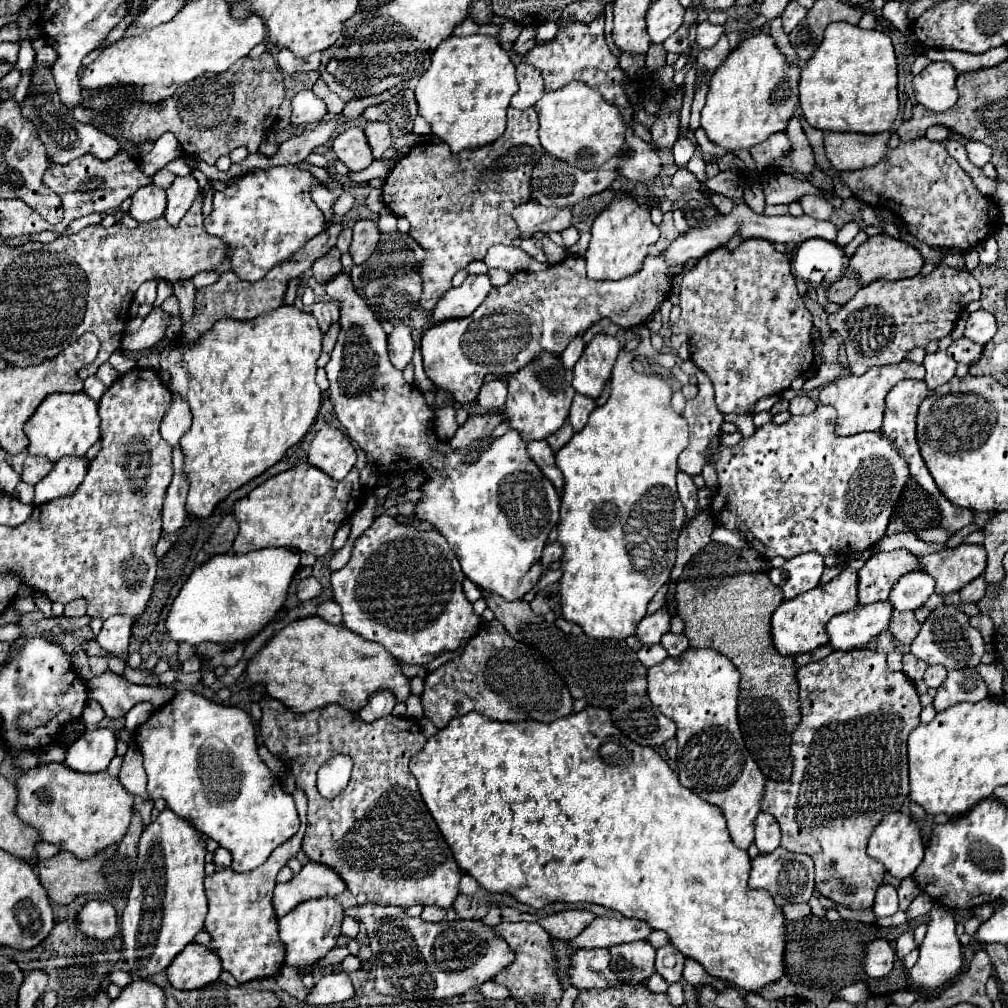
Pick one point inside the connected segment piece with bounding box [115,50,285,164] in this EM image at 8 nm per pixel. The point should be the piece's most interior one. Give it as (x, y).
(209, 121)

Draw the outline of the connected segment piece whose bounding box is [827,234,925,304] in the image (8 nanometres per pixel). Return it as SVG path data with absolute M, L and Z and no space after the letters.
M879 234L879 236L871 236L867 242L863 242L857 252L851 256L849 260L849 266L845 270L845 274L829 286L827 290L827 298L829 302L835 302L835 304L845 304L847 300L851 300L855 296L857 290L861 290L865 284L873 282L873 280L901 280L901 278L913 278L919 274L921 266L923 266L923 256L917 248L913 248L911 244L903 242L903 240L897 240L897 238L891 238L887 234Z

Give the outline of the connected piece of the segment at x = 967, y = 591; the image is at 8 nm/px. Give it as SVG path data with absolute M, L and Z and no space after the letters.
M983 574L979 578L975 578L973 582L969 582L967 586L961 588L961 600L963 602L979 602L979 598L983 598L987 588L987 582L983 578Z

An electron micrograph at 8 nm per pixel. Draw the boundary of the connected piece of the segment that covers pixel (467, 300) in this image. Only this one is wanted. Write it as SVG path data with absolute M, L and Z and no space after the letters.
M469 274L459 288L451 288L439 298L437 306L433 308L433 314L431 314L427 328L435 326L439 322L451 320L451 318L471 316L475 312L475 308L487 298L491 288L493 286L491 286L487 274L483 274L483 276Z

